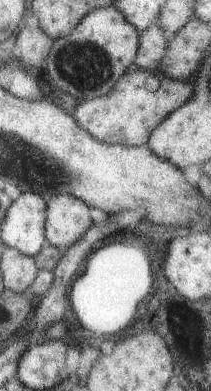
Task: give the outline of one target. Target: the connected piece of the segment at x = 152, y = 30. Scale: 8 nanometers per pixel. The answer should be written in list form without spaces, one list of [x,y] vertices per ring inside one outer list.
[[[155,23],[149,25],[139,34],[139,48],[132,67],[156,72],[166,53],[167,43],[162,29]]]

